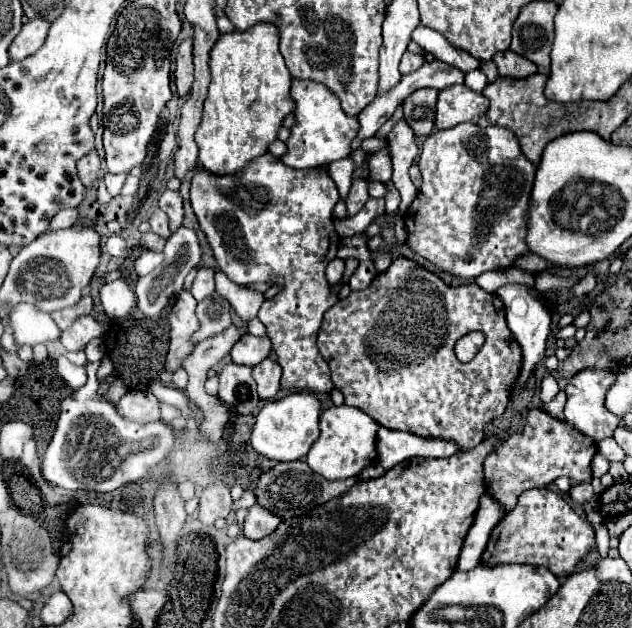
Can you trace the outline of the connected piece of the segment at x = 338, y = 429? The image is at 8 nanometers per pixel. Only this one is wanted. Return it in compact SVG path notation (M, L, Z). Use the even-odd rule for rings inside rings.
M332 406L320 416L320 436L312 444L306 462L312 470L328 480L344 480L360 474L366 466L376 464L376 432L378 422L374 422L366 412L354 406Z

